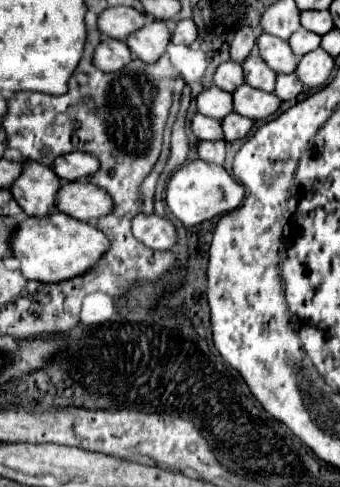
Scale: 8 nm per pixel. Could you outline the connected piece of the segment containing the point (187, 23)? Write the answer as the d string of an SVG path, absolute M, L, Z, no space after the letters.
M181 20L177 24L177 28L173 30L173 36L171 36L171 42L173 44L193 44L197 40L199 32L197 32L197 24L193 20Z

